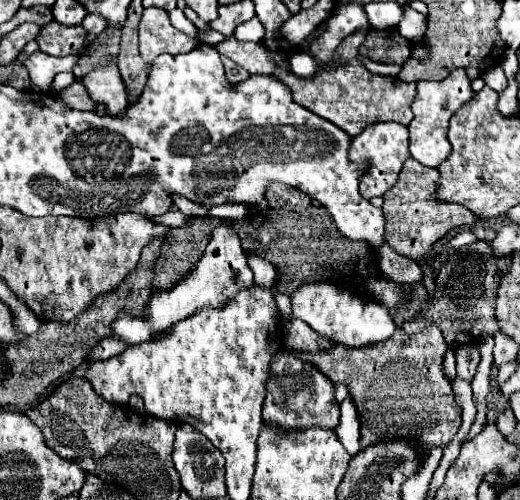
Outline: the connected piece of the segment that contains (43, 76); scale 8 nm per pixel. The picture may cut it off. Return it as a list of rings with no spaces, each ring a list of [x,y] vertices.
[[[35,52],[31,56],[23,58],[25,68],[29,70],[31,76],[31,88],[35,92],[49,92],[49,86],[59,72],[71,72],[73,66],[77,64],[77,56],[67,56],[67,58],[51,58],[49,54]]]

